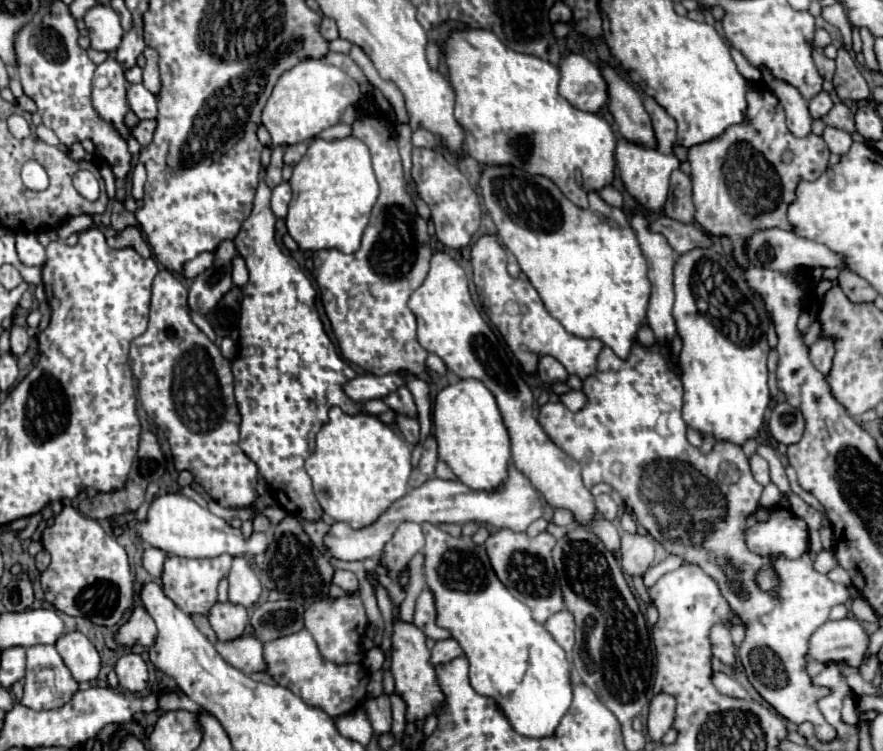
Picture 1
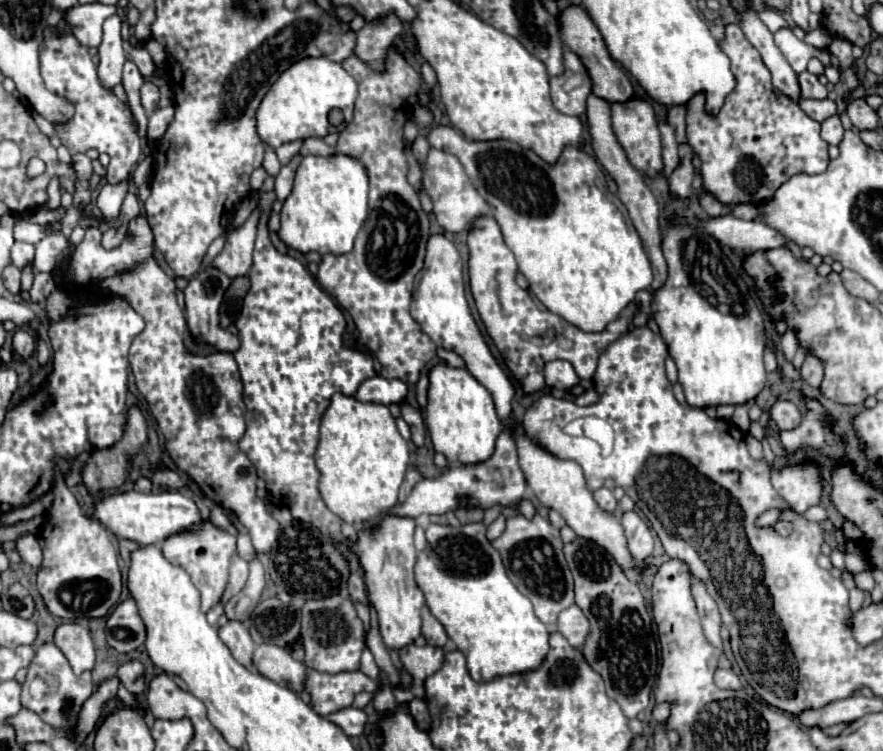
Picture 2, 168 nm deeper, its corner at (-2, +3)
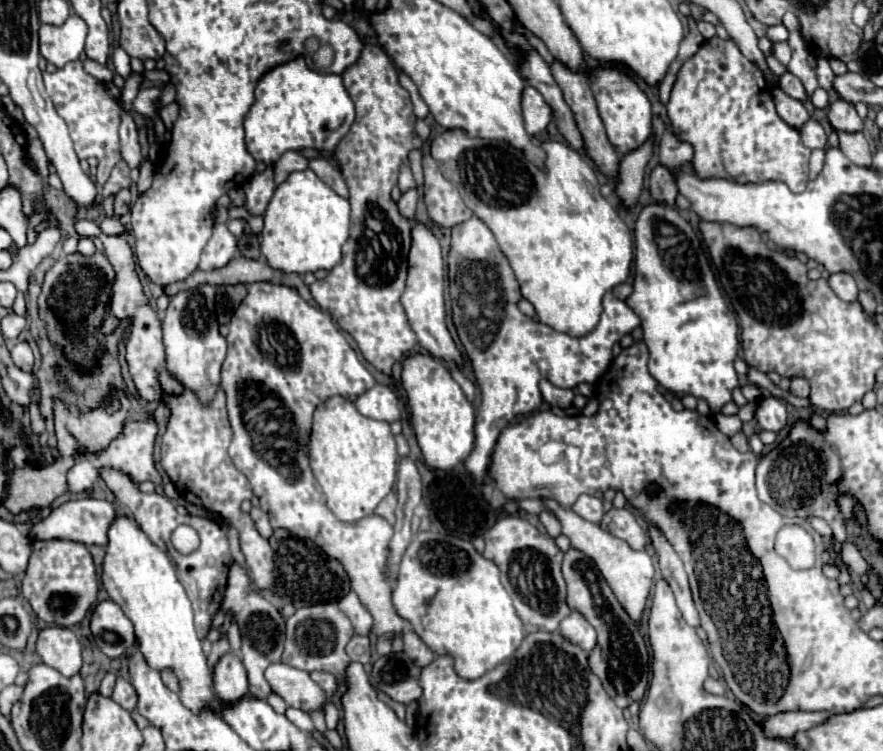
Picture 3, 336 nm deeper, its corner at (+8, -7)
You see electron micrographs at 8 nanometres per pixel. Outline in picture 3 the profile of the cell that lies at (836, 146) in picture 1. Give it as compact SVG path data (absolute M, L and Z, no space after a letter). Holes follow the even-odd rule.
M808 120L802 128L800 128L800 136L802 136L802 142L810 148L810 150L824 150L826 148L826 132L824 128L816 122L816 120Z

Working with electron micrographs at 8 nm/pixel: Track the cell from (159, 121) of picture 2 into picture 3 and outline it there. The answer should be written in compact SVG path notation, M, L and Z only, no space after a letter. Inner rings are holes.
M172 102L172 104L166 104L162 110L160 110L160 118L162 118L162 122L164 122L164 126L166 126L166 132L170 132L170 128L172 128L172 124L174 124L174 120L178 118L178 104L176 102Z

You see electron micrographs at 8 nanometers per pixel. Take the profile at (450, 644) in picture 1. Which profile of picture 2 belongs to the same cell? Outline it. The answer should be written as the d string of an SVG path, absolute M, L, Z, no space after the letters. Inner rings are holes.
M406 646L404 650L398 652L400 654L400 660L404 664L404 668L412 674L414 678L414 684L410 688L410 692L416 696L416 698L424 698L424 678L428 678L430 674L434 674L436 670L440 670L440 666L444 664L444 656L446 656L446 650L440 648L440 646Z

